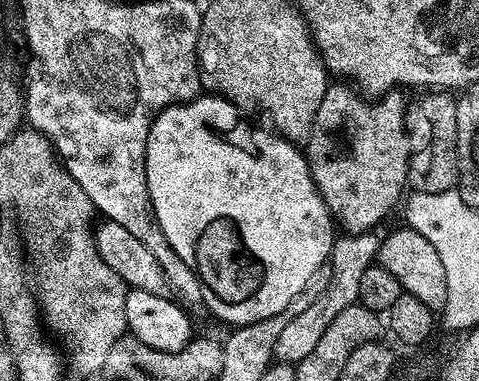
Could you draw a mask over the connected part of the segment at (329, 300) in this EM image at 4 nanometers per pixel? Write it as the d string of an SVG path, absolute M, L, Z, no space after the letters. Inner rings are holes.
M344 233L332 240L332 253L330 262L332 264L332 276L330 285L322 289L322 297L309 305L298 317L294 317L282 329L278 337L275 358L281 363L297 364L302 361L318 346L318 340L326 334L326 328L333 323L334 317L342 313L342 309L350 309L360 298L362 289L362 276L366 269L370 269L377 262L380 254L381 240L375 239L372 233Z

